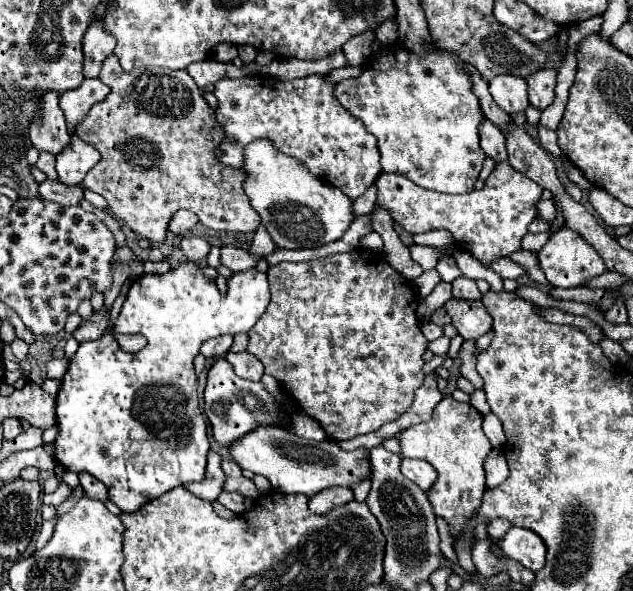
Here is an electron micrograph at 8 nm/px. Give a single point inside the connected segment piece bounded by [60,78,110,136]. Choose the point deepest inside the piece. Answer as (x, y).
(75, 103)

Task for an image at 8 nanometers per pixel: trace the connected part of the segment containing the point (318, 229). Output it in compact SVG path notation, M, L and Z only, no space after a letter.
M254 140L244 146L244 192L252 208L260 214L260 224L270 232L278 248L318 248L338 240L352 224L352 200L332 184L312 176L298 160L282 154L270 140Z

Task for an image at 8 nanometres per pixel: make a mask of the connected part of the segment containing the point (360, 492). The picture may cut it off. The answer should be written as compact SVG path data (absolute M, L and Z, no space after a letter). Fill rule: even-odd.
M369 479L360 480L360 482L356 482L356 484L352 484L350 486L350 490L354 492L354 500L358 500L358 502L364 502L366 500L366 492L370 490L371 482Z

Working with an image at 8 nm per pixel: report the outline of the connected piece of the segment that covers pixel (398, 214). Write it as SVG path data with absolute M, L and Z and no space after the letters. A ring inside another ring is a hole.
M508 162L492 170L482 190L472 190L468 194L426 192L426 188L418 188L402 174L380 174L376 180L376 190L376 208L386 210L406 232L420 234L430 230L448 230L456 242L464 244L460 250L470 252L484 266L498 256L508 256L520 250L528 224L536 218L536 202L542 196L542 188L526 176L514 172Z

